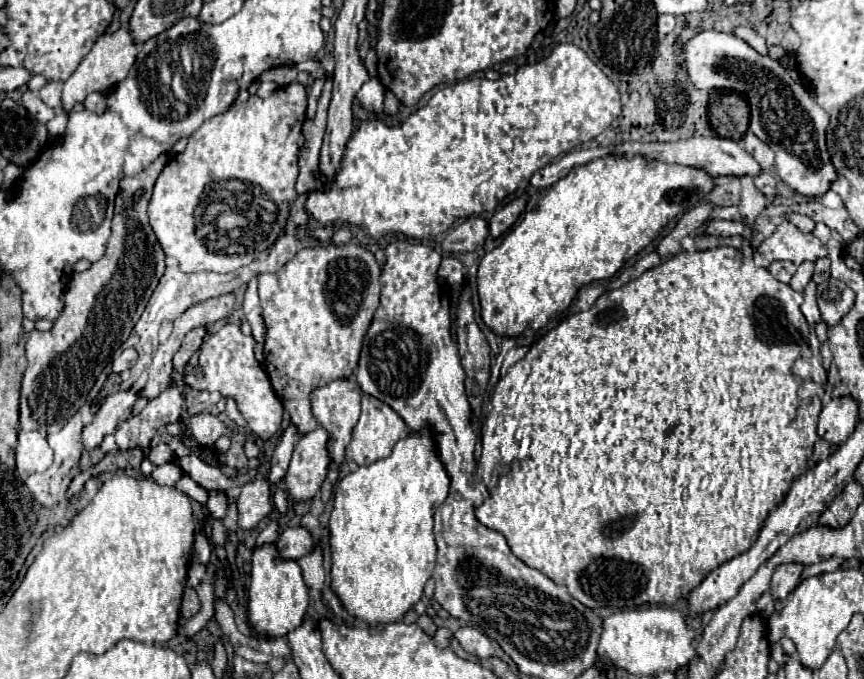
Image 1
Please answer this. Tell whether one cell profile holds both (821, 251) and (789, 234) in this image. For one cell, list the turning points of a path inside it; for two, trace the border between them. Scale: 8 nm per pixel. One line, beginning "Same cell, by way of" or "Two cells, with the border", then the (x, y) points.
Same cell, by way of (804, 246)

